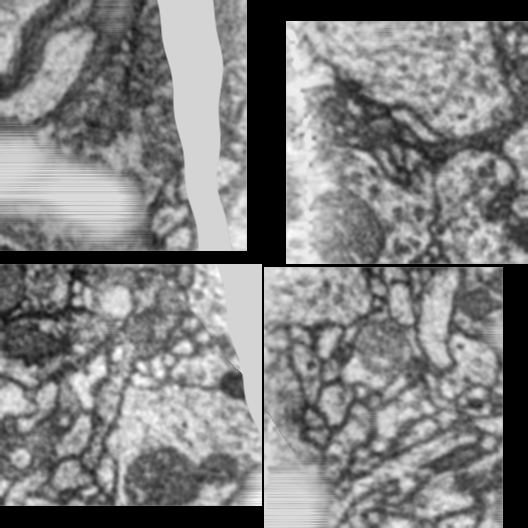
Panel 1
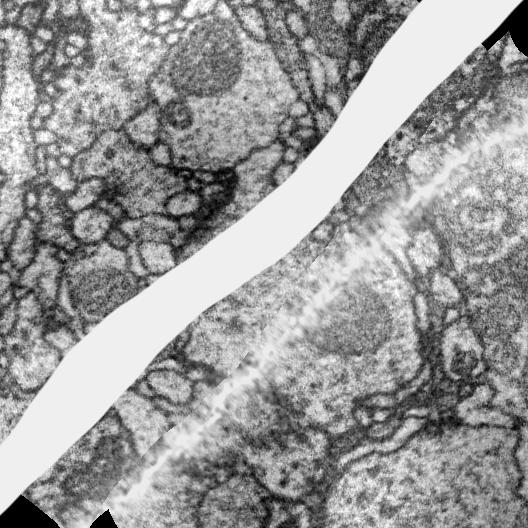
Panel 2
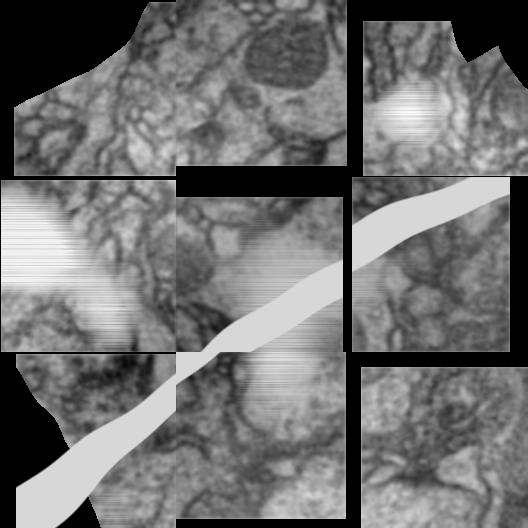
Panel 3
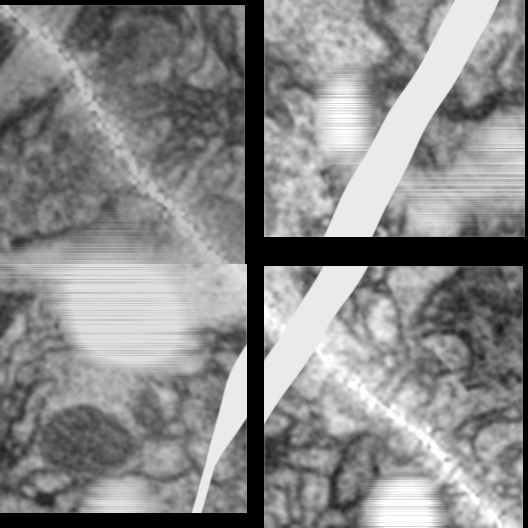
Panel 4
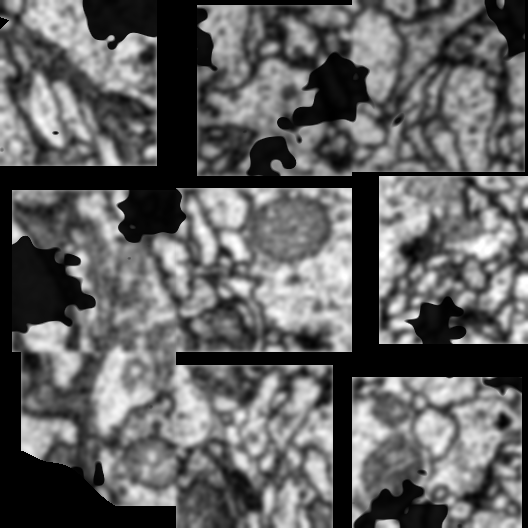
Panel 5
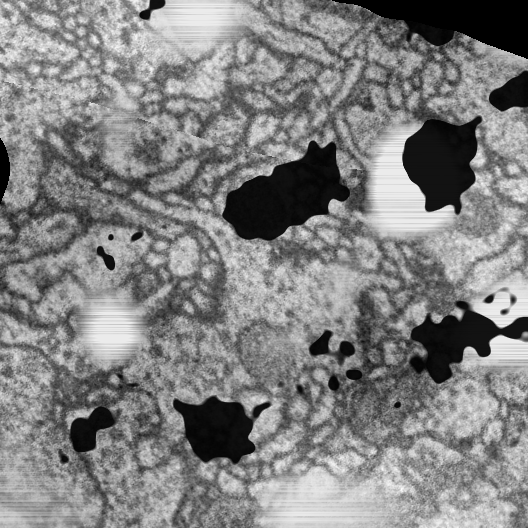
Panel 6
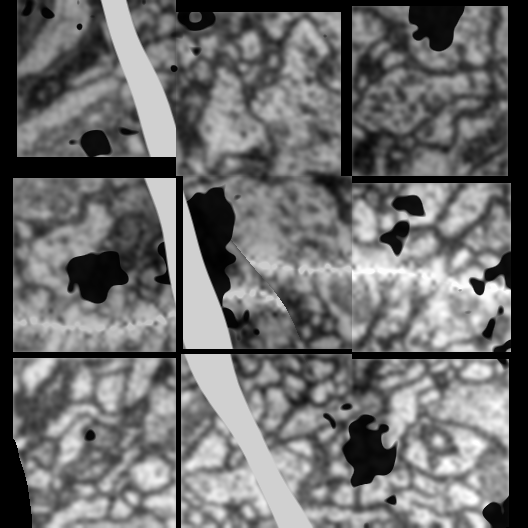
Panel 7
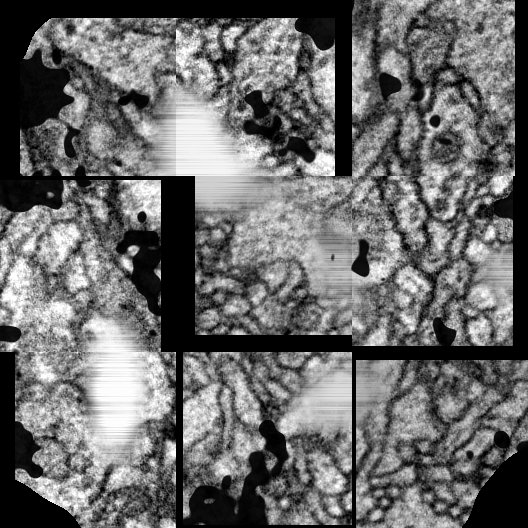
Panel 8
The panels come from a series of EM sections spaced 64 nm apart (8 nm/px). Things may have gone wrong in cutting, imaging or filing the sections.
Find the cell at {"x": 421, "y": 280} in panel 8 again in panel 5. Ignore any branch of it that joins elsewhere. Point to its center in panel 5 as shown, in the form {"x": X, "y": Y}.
{"x": 527, "y": 285}

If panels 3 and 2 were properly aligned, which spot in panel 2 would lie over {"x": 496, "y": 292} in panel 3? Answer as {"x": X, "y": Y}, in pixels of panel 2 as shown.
{"x": 496, "y": 225}

